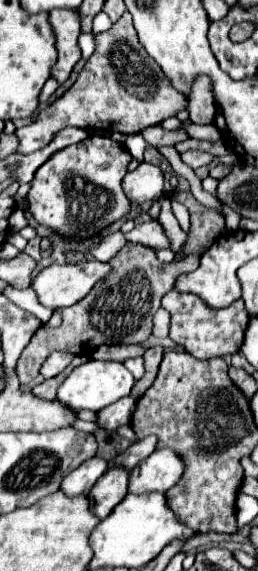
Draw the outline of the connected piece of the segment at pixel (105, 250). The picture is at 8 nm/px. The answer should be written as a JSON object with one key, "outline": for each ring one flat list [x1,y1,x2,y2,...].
{"outline":[[112,233,112,235,106,235,102,237,102,241,90,249,90,253,102,261,110,261,112,257,118,255,118,251,126,245,126,237,124,233]]}

